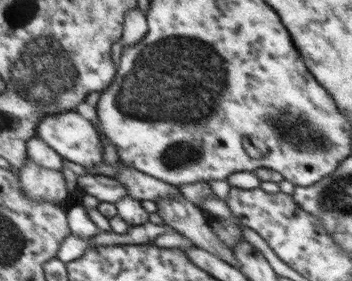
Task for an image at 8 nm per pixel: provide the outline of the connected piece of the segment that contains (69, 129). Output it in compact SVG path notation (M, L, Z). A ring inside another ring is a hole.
M76 111L46 115L37 122L36 134L63 159L86 167L102 163L104 145L94 125Z

